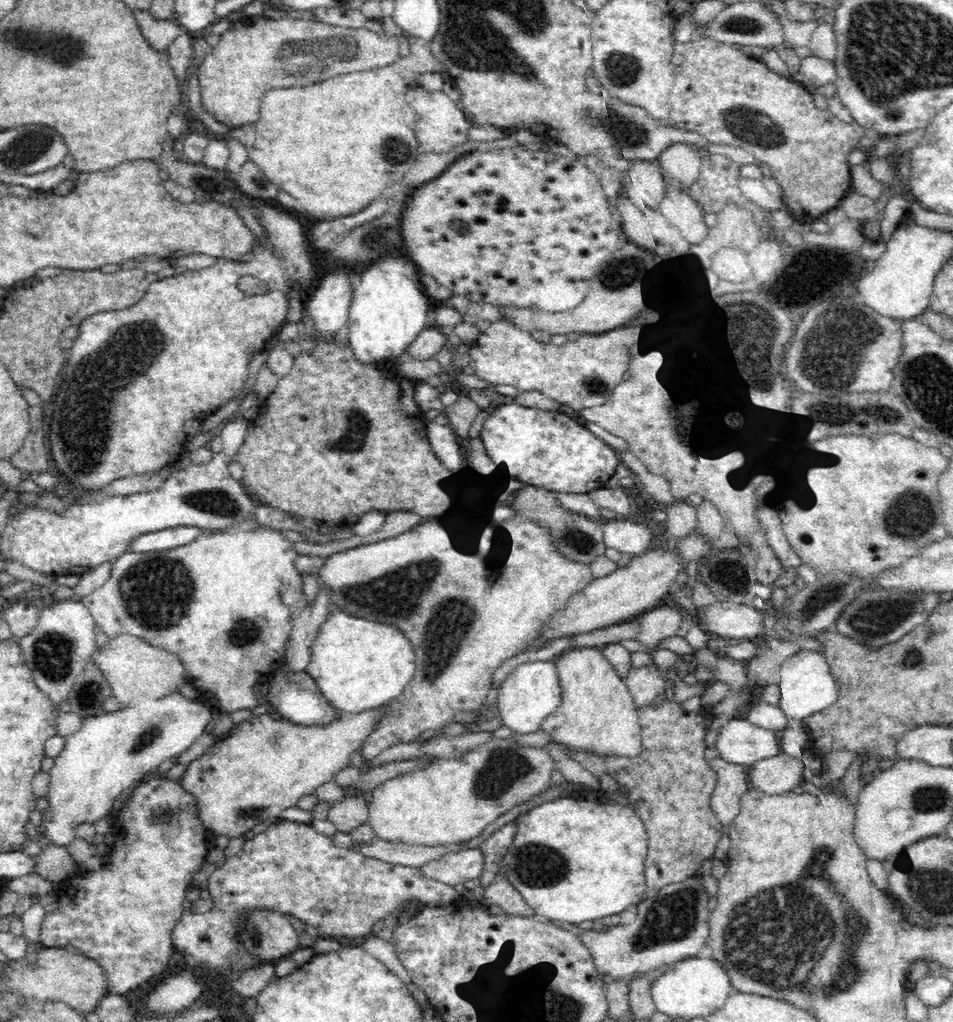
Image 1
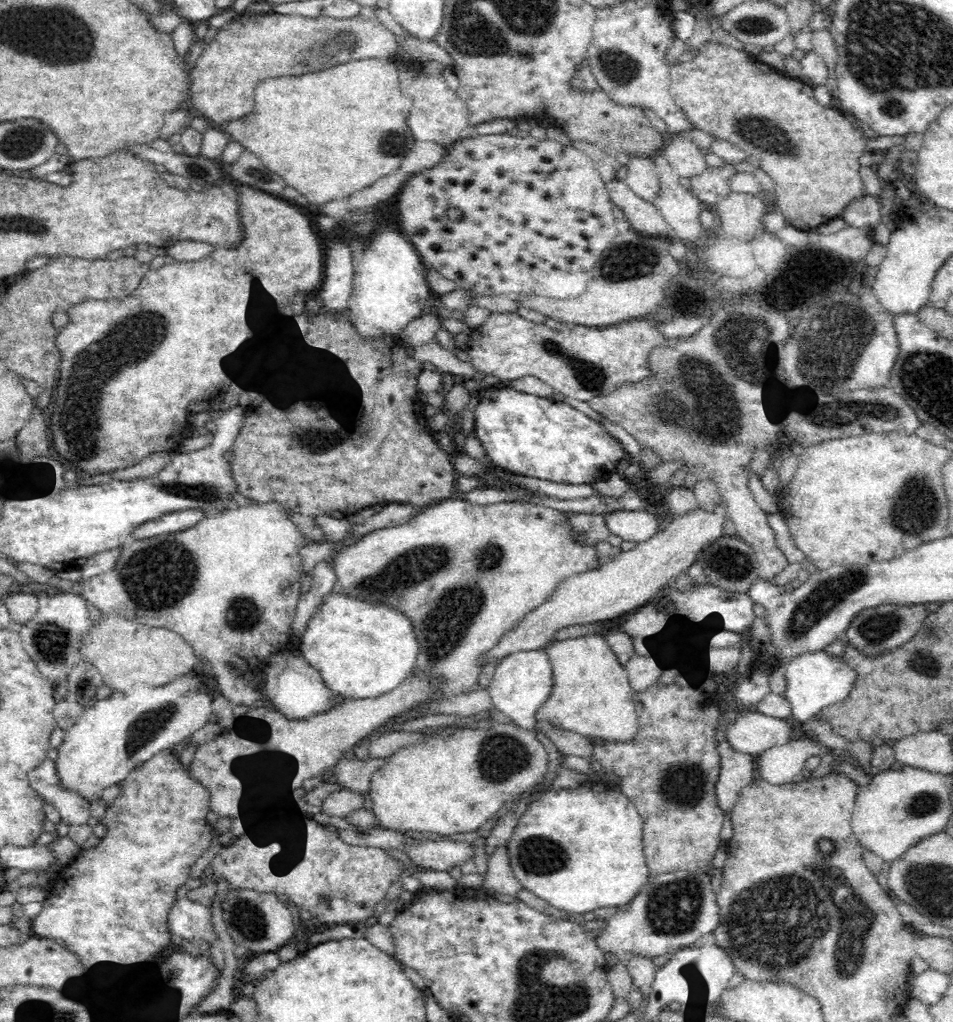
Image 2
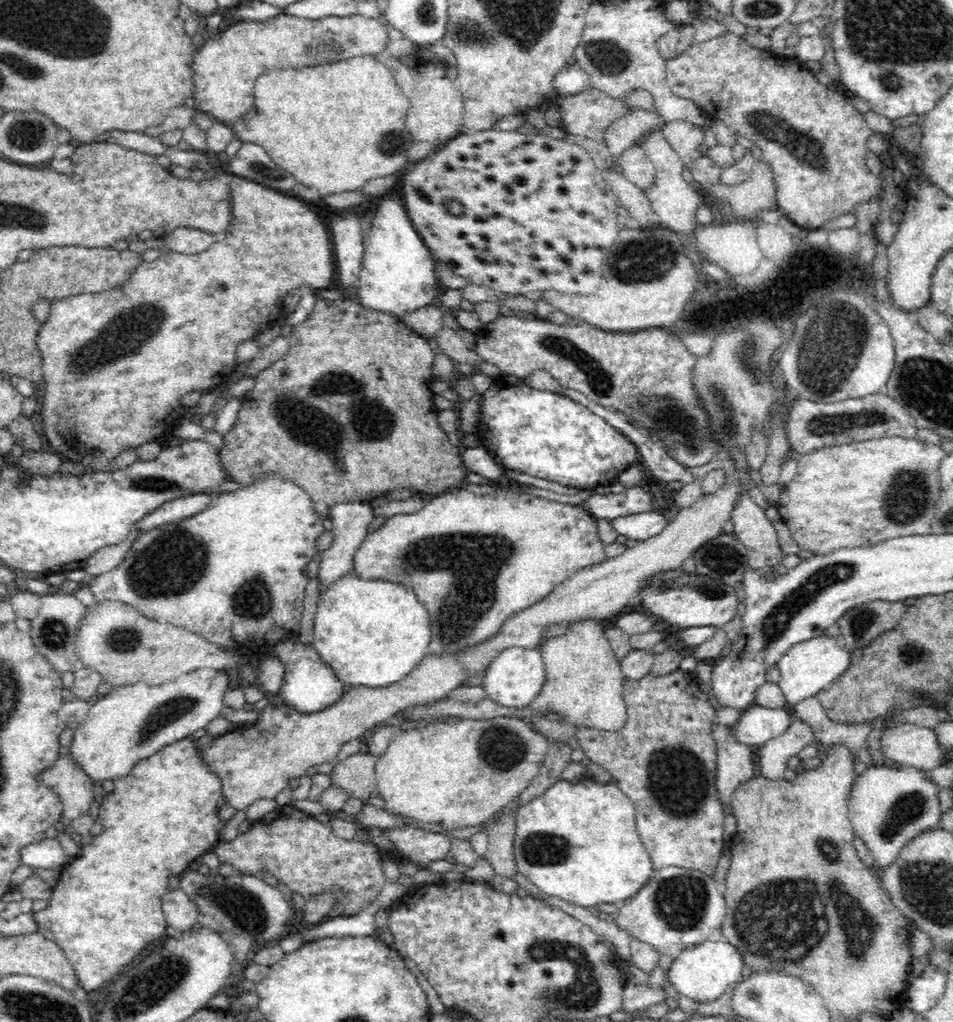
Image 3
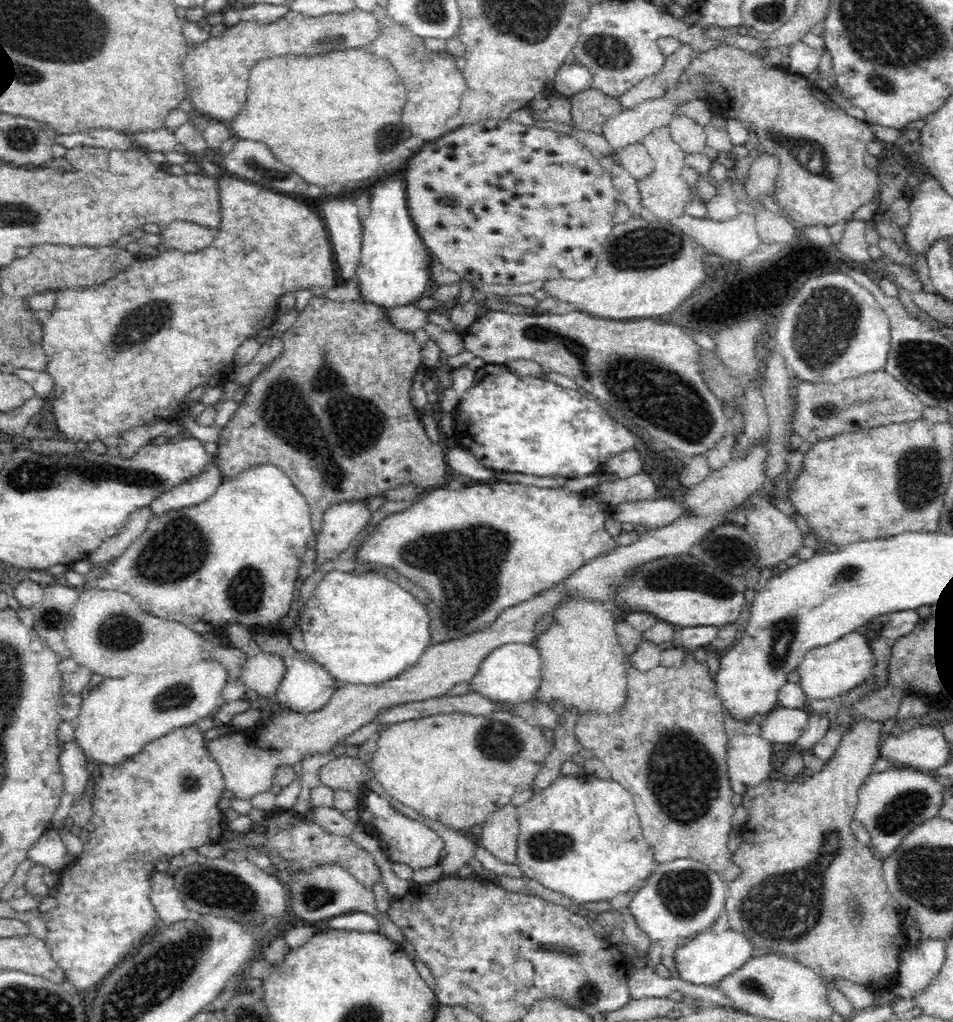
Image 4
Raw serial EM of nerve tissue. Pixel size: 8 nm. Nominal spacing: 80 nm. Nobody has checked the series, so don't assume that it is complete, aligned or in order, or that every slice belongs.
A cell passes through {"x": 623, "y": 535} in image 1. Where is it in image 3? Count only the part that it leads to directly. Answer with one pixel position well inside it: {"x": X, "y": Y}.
{"x": 643, "y": 526}

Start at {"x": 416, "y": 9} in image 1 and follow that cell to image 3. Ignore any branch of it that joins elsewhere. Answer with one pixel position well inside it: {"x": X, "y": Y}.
{"x": 422, "y": 13}

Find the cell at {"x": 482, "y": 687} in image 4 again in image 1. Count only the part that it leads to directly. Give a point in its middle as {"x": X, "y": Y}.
{"x": 531, "y": 691}

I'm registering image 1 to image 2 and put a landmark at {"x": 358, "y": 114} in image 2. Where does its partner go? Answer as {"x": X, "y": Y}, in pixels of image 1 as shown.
{"x": 360, "y": 119}

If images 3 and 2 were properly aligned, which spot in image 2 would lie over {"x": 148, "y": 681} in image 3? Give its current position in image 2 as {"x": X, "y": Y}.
{"x": 142, "y": 679}

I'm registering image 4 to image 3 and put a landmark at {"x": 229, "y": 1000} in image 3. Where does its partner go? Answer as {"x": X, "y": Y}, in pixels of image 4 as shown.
{"x": 230, "y": 1001}

